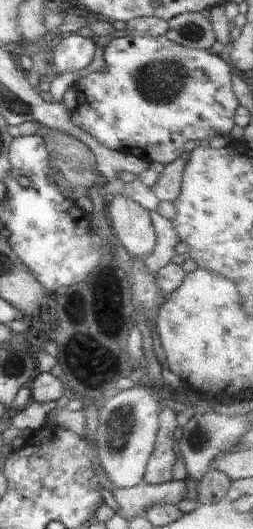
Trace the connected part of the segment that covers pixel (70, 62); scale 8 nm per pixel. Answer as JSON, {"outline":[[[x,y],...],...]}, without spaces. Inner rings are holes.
{"outline":[[[73,33],[56,43],[51,53],[51,61],[61,74],[85,69],[93,61],[94,55],[96,55],[94,41]]]}

